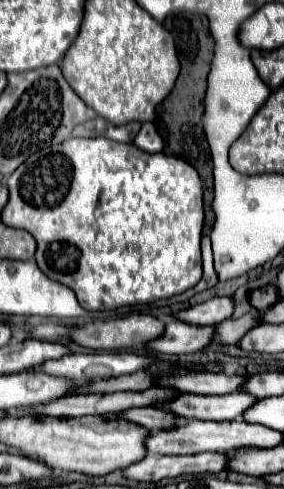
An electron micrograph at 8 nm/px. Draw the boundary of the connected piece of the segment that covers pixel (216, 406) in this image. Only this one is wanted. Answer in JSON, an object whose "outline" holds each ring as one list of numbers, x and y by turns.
{"outline":[[231,393,231,395,181,395,173,405,169,405,171,411,177,411,179,417,183,419,203,419,203,421,237,421,243,419,243,413,253,407,257,401,255,395,251,393]]}

